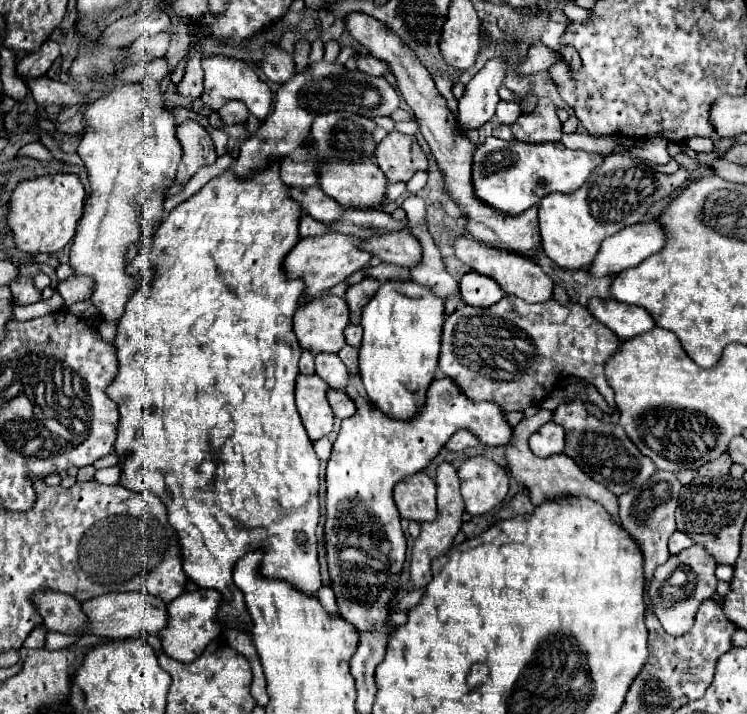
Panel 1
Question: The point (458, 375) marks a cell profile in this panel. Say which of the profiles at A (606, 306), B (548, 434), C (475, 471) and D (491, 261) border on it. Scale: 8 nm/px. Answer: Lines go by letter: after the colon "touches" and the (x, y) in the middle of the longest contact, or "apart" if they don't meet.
A: touches (602, 324)
B: apart
C: apart
D: touches (527, 301)

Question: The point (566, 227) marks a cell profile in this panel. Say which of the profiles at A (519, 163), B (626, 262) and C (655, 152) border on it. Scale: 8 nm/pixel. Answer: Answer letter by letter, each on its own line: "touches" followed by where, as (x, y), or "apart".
A: touches (577, 187)
B: touches (608, 237)
C: touches (634, 157)

